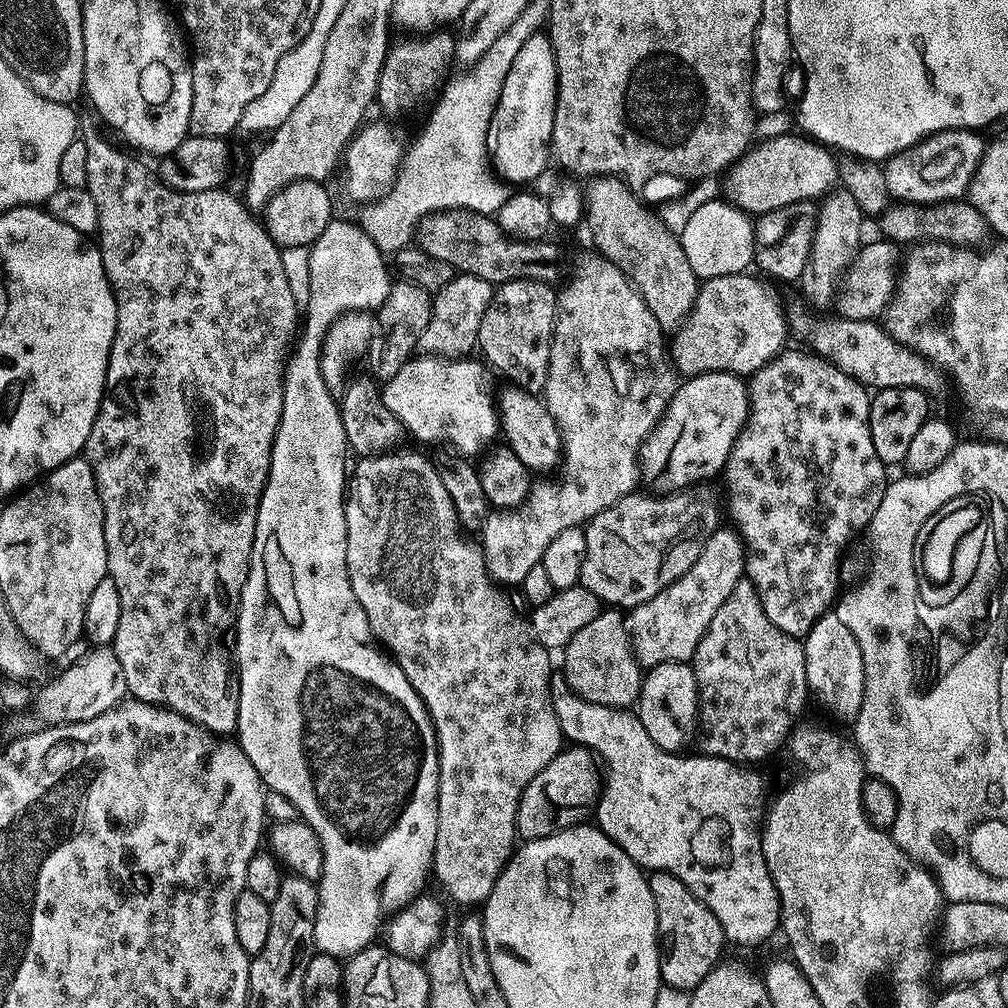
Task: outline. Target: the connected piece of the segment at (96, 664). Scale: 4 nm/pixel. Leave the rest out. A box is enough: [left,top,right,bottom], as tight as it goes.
[34,646,128,726]

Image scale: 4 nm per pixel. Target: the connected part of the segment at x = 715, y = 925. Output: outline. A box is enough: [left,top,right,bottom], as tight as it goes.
[648,872,726,993]

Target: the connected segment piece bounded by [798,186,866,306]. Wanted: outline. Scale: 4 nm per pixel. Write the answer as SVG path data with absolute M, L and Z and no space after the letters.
M843 186L829 191L819 201L812 249L808 255L808 264L804 267L804 272L798 281L798 287L801 288L799 291L809 305L824 304L828 299L829 303L833 299L832 286L835 282L837 285L838 274L847 269L862 247L860 231L864 228L864 220L866 220L865 212L860 209L858 202L854 202L854 197Z

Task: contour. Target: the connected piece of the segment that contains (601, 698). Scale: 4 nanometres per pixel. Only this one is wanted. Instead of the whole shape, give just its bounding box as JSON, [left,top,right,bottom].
[562,610,642,709]

